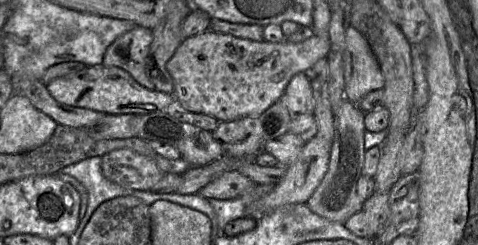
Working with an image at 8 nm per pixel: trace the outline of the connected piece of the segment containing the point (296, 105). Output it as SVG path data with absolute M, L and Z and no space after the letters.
M305 73L294 75L283 94L284 103L293 115L314 114L315 101L310 81Z

